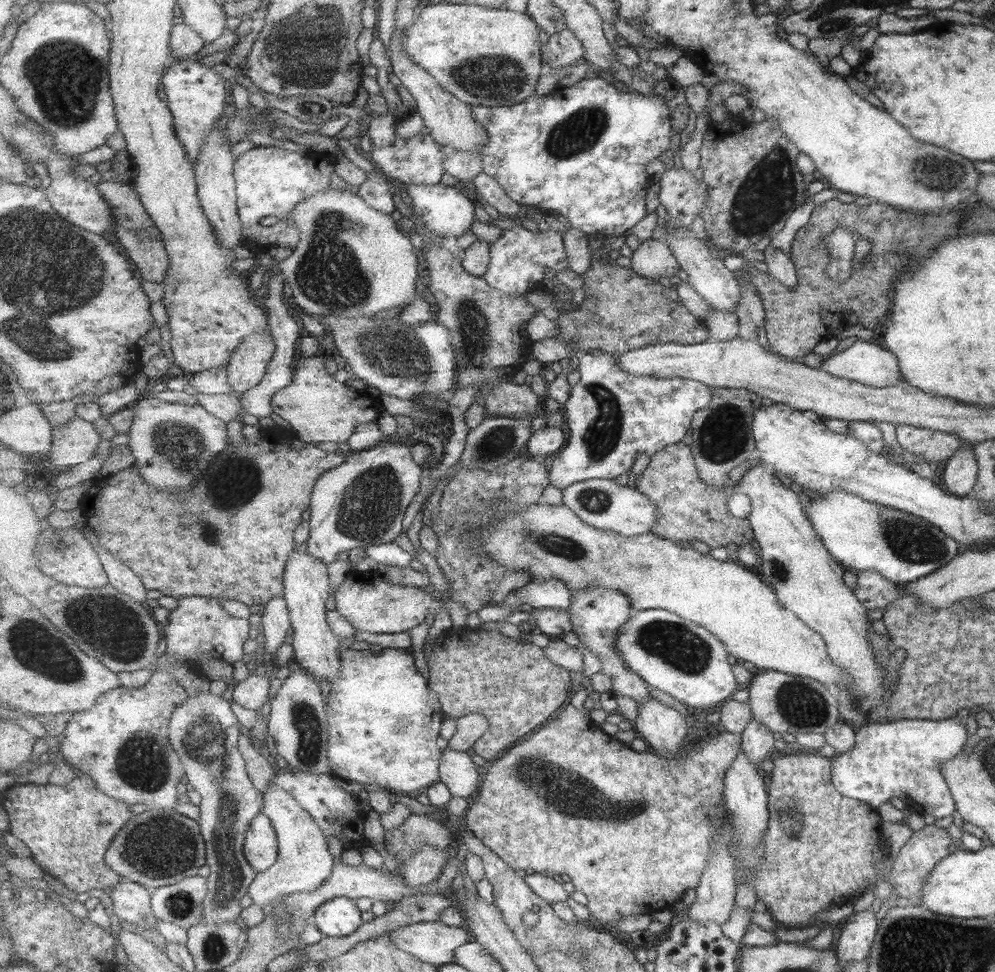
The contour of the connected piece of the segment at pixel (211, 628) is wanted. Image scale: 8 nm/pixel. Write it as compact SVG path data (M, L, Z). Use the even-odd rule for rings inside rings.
M179 597L177 602L177 608L168 616L168 625L163 627L168 660L185 662L189 668L195 668L194 660L200 653L230 665L246 660L243 644L249 640L253 628L248 619L231 616L221 607L219 600L213 597Z

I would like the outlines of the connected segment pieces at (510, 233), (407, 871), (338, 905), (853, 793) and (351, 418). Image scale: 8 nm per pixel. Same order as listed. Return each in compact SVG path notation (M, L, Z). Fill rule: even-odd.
M521 226L505 229L500 237L490 244L491 264L487 274L483 278L495 288L513 294L513 296L525 296L534 288L533 284L539 284L545 278L545 270L555 272L569 269L568 254L564 245L563 233L549 228L547 231L533 233Z
M423 847L401 870L409 888L421 888L433 883L445 871L444 868L455 861L453 850L437 850Z
M338 896L317 909L313 922L322 935L350 936L363 925L361 911L353 899Z
M951 718L933 720L898 720L867 723L854 731L852 747L829 762L830 782L836 792L878 808L891 798L903 800L911 813L941 819L953 815L953 800L941 776L940 764L955 758L967 740L963 720Z
M318 356L297 361L293 384L274 394L272 407L286 420L300 441L348 443L358 424L373 422L382 409L379 397L369 397L367 391L350 390L343 382L325 370L325 358Z

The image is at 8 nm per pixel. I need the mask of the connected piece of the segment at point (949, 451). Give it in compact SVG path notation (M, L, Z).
M895 425L897 444L905 452L910 452L929 464L944 463L961 447L960 438L955 438L945 432L935 432L928 428L919 428L915 425Z

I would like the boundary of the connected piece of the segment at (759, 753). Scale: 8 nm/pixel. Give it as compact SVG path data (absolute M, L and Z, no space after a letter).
M755 716L742 732L742 749L747 753L750 763L755 763L758 768L766 754L778 745L771 735L772 732Z

